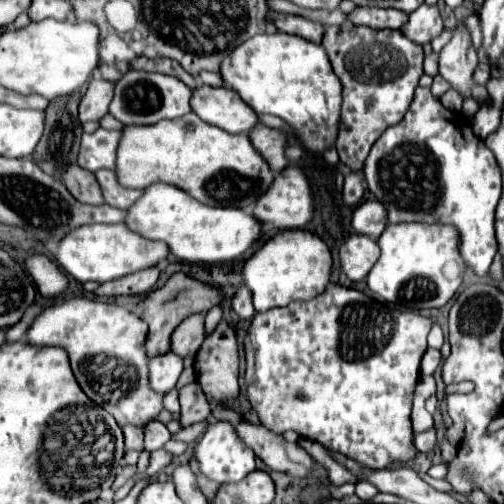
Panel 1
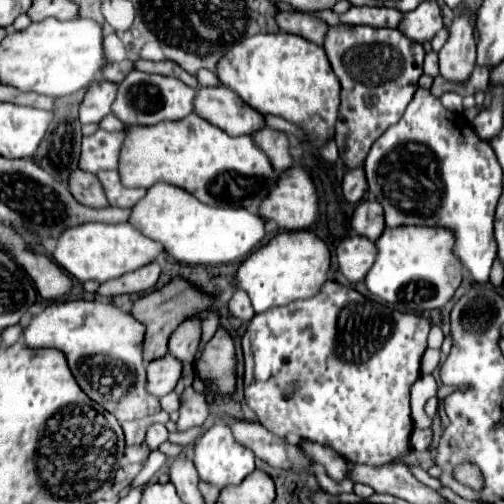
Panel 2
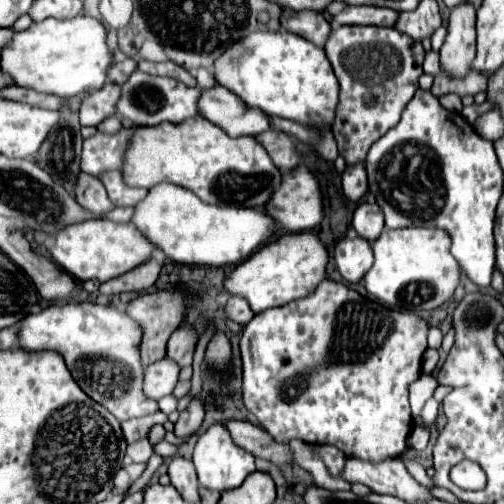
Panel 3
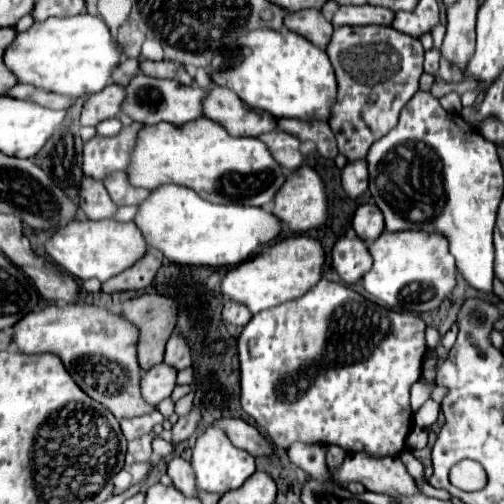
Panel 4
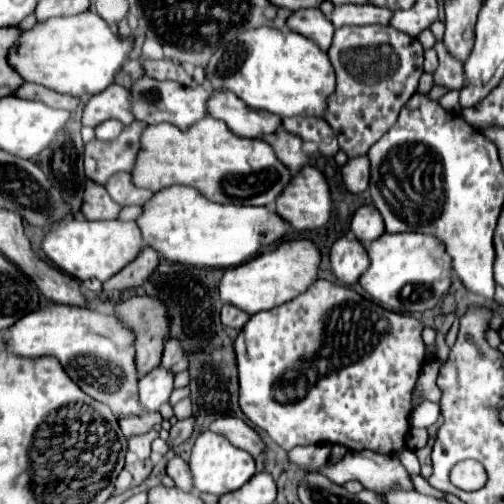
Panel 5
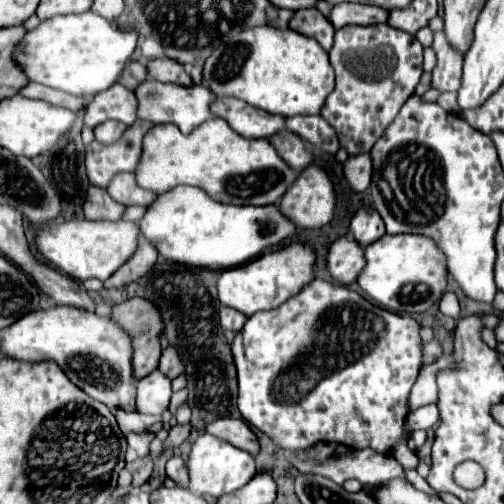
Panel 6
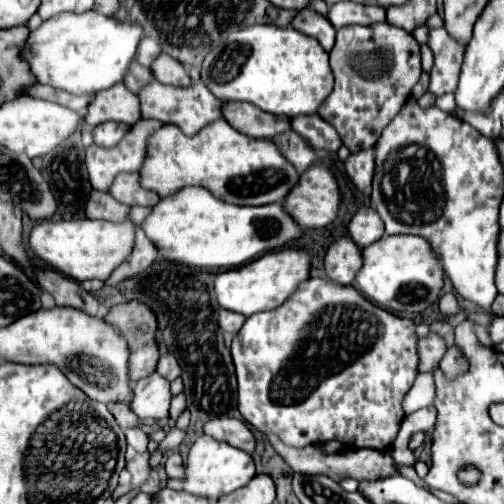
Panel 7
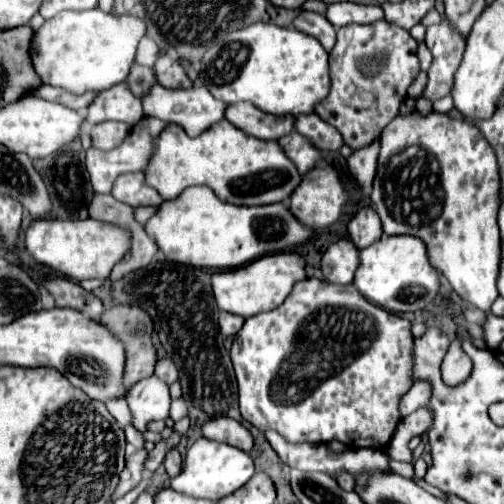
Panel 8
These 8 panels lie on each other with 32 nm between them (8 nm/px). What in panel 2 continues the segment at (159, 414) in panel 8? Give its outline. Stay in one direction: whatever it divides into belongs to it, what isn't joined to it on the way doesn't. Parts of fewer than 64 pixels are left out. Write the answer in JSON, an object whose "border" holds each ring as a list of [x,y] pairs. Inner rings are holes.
{"border":[[[168,354],[164,358],[152,360],[146,368],[148,394],[152,394],[156,398],[170,394],[180,378],[180,372],[182,372],[182,364]]]}

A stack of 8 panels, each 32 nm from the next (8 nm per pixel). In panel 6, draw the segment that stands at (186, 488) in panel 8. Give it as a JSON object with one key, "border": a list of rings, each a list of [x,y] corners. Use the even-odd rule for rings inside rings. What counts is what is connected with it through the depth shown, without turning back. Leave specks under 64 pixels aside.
{"border":[[[208,432],[200,434],[196,438],[196,442],[192,444],[186,466],[188,466],[188,476],[190,476],[188,490],[194,492],[194,494],[200,494],[200,496],[214,496],[214,498],[220,498],[222,494],[230,494],[234,490],[242,488],[256,474],[254,458],[248,452],[234,448],[232,444],[218,440]]]}

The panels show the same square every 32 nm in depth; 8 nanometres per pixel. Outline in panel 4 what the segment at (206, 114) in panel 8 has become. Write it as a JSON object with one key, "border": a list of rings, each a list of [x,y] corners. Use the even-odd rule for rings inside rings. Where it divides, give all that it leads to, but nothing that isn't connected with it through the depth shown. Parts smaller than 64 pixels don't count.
{"border":[[[138,74],[132,78],[132,82],[126,86],[126,102],[124,102],[124,112],[136,122],[142,124],[158,124],[158,122],[170,122],[176,126],[184,126],[192,120],[198,120],[204,116],[204,98],[206,90],[200,86],[184,86],[178,84],[176,80],[158,80],[146,74]]]}

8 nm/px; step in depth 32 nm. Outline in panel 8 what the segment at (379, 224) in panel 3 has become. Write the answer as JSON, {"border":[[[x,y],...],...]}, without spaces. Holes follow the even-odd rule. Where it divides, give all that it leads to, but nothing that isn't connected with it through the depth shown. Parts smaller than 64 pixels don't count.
{"border":[[[362,208],[350,222],[348,222],[348,234],[350,240],[358,250],[366,248],[368,244],[380,240],[382,236],[382,224],[378,214],[372,208]]]}

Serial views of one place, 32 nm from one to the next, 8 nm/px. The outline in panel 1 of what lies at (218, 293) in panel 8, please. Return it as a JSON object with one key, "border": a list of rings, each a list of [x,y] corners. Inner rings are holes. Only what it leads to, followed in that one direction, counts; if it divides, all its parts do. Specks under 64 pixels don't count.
{"border":[[[282,230],[244,262],[242,282],[252,292],[256,312],[266,312],[274,306],[318,296],[330,282],[330,270],[332,254],[316,234],[308,230]]]}

